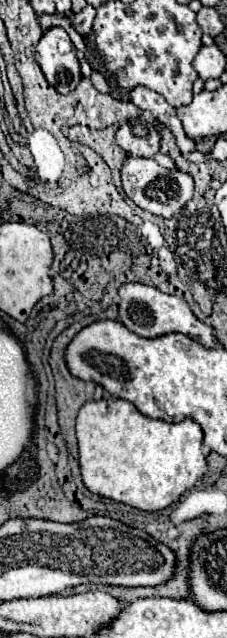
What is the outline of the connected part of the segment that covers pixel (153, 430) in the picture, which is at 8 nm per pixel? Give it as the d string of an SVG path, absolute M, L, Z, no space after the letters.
M122 398L86 402L76 420L76 434L86 488L92 494L130 504L138 510L164 510L206 472L206 456L202 454L204 434L194 420L174 424L154 420Z

